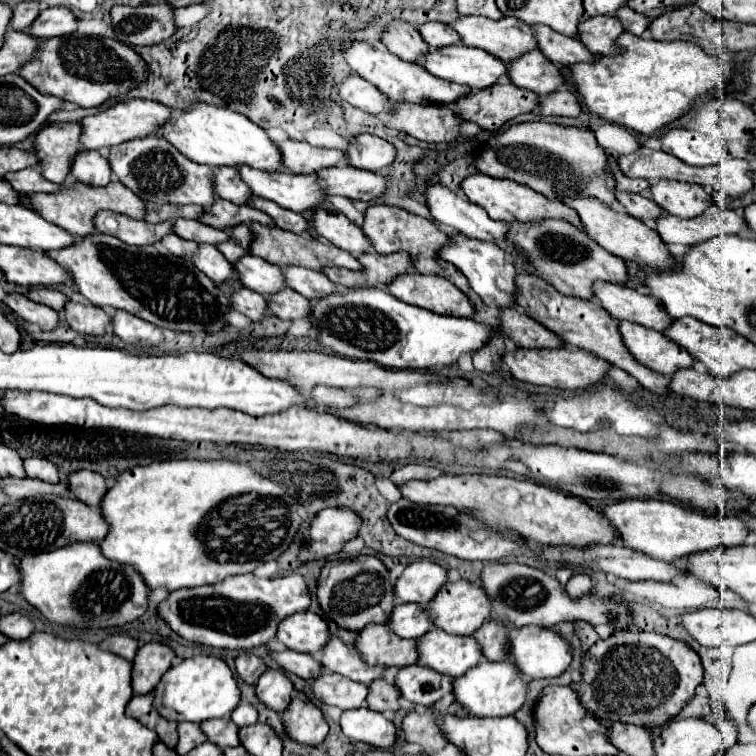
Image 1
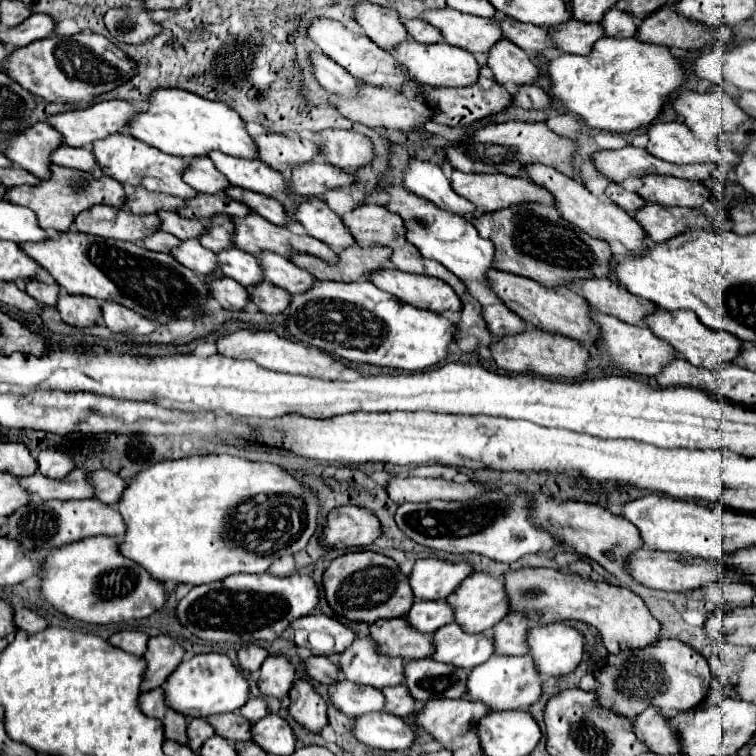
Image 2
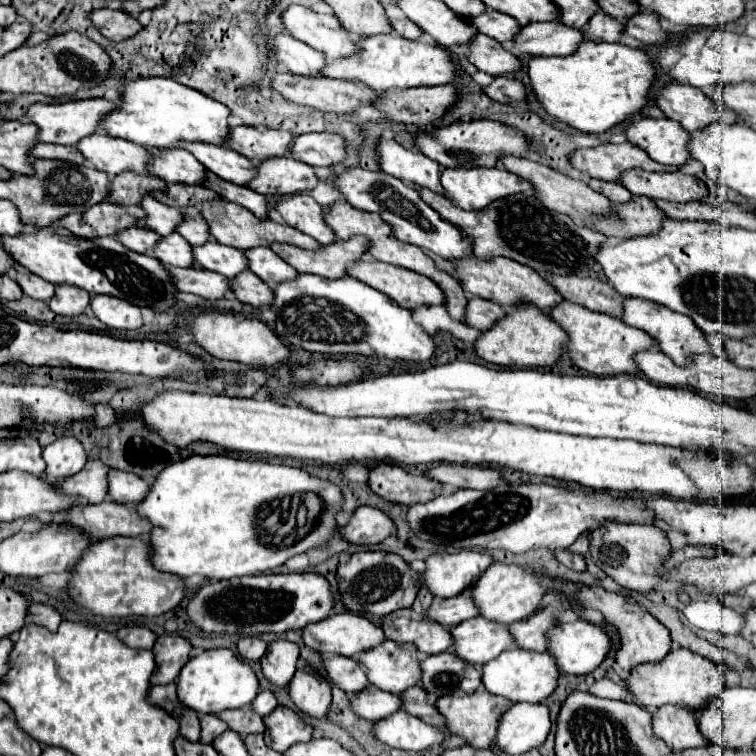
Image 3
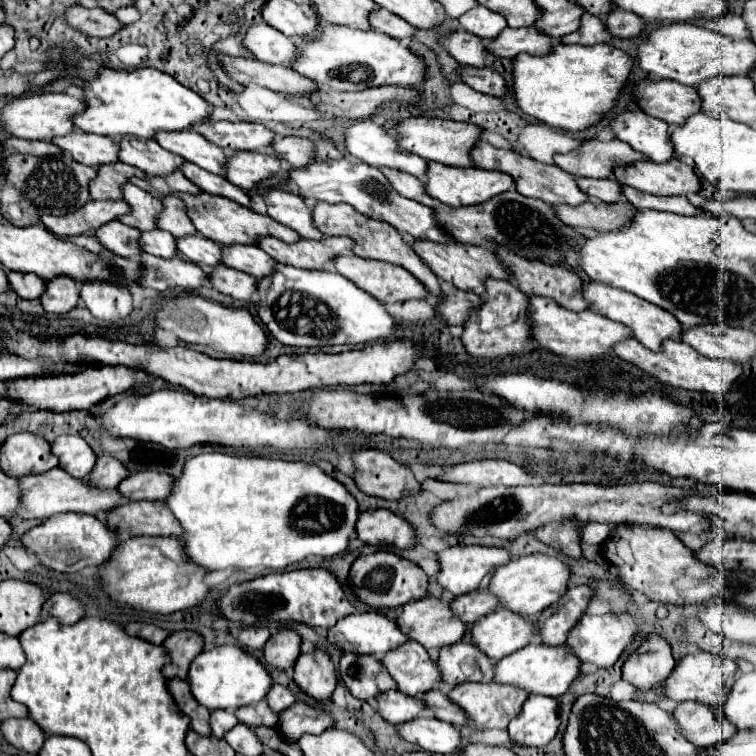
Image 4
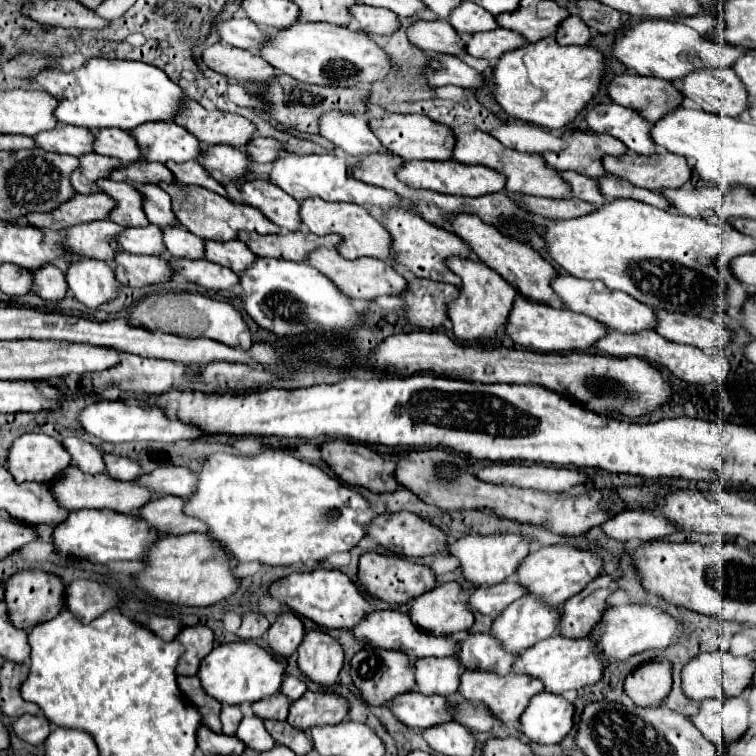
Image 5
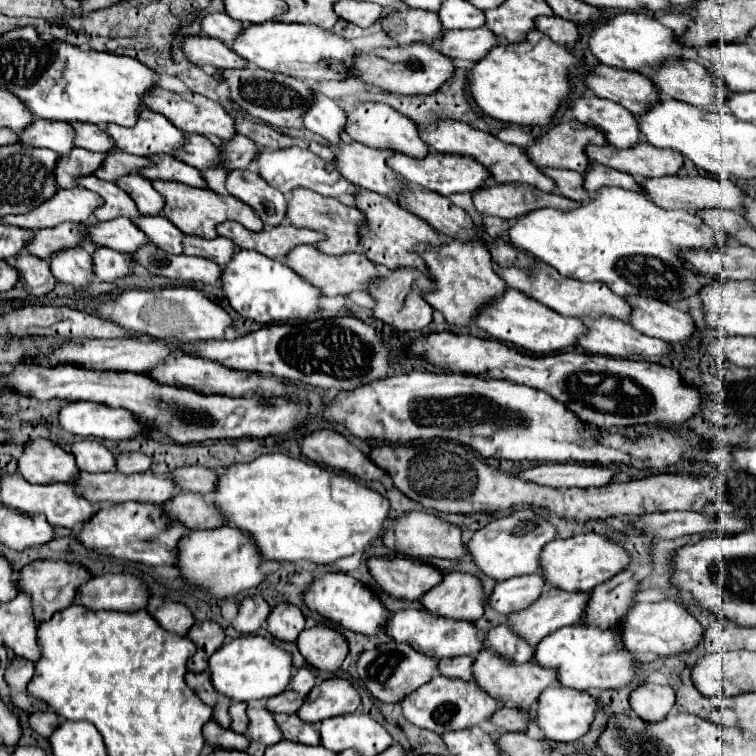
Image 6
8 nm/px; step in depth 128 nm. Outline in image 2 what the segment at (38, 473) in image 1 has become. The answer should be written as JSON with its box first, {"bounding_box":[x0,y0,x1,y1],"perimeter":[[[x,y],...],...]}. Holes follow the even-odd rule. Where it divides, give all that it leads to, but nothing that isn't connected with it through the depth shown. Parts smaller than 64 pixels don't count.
{"bounding_box":[38,448,76,478],"perimeter":[[[46,448],[38,454],[38,472],[48,478],[64,478],[68,472],[76,468],[72,456],[66,450]]]}

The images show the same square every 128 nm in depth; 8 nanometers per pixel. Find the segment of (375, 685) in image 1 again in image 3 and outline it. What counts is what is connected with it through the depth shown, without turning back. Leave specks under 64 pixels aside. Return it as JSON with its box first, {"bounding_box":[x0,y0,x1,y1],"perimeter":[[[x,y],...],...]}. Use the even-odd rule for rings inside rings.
{"bounding_box":[400,686,438,720],"perimeter":[[[422,686],[410,688],[400,698],[404,702],[404,708],[402,710],[406,710],[408,714],[420,716],[422,720],[434,720],[434,718],[438,718],[438,708],[436,708],[436,704],[432,704],[428,700],[428,692],[424,692]]]}

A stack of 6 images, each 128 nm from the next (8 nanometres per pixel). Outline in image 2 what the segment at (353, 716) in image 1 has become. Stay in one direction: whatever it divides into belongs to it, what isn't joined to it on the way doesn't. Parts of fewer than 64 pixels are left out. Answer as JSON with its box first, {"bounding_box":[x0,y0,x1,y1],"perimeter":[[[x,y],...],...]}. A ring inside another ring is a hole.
{"bounding_box":[354,712,418,750],"perimeter":[[[388,712],[356,718],[354,732],[358,740],[380,750],[408,750],[418,742],[418,732],[402,722],[400,716]]]}

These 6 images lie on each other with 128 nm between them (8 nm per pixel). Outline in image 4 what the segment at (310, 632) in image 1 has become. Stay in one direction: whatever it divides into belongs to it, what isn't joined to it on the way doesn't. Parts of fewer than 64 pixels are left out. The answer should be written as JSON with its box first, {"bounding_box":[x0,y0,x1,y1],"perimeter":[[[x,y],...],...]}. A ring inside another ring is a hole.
{"bounding_box":[328,612,408,656],"perimeter":[[[362,612],[346,616],[330,628],[328,640],[342,650],[382,656],[408,642],[408,636],[384,612]]]}

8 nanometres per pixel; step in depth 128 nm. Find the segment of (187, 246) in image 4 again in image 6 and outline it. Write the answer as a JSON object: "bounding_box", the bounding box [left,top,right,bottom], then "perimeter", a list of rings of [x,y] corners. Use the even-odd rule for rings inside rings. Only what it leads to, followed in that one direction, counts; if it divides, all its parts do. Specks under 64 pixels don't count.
{"bounding_box":[132,216,184,254],"perimeter":[[[136,216],[132,218],[136,228],[140,228],[152,244],[170,254],[182,254],[182,238],[184,234],[168,222],[164,216]]]}

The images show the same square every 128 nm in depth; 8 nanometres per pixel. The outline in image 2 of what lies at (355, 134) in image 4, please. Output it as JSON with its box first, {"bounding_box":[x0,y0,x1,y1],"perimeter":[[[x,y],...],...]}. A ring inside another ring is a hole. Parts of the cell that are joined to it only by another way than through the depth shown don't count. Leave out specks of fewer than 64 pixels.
{"bounding_box":[402,158,474,216],"perimeter":[[[410,158],[402,170],[402,182],[406,188],[430,202],[434,202],[438,208],[448,210],[452,214],[460,216],[472,216],[474,208],[458,196],[452,188],[448,178],[442,174],[440,166],[434,162],[424,162],[418,158]]]}

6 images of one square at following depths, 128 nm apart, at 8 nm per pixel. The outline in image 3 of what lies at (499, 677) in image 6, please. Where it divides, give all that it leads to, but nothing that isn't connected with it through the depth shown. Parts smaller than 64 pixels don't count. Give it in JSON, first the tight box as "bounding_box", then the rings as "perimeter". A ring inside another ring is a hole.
{"bounding_box":[436,688,512,748],"perimeter":[[[480,688],[472,694],[446,694],[436,700],[436,708],[448,720],[448,730],[458,736],[464,736],[468,740],[468,744],[472,744],[476,748],[490,748],[494,744],[500,718],[506,712],[506,708],[510,708],[510,704],[512,702],[508,702],[506,698],[494,696],[484,688]]]}

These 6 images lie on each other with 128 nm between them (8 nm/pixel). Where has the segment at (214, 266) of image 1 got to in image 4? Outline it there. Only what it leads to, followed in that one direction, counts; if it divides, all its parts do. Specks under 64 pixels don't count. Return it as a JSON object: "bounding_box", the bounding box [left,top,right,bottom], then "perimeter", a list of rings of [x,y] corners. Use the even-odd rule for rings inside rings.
{"bounding_box":[140,230,176,258],"perimeter":[[[148,230],[140,234],[140,248],[152,256],[160,258],[174,258],[176,252],[176,238],[164,230]]]}

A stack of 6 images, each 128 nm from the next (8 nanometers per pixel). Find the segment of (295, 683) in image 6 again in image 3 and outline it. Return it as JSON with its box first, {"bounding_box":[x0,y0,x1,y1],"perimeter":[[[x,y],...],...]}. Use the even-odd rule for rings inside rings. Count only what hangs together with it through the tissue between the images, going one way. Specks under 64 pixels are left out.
{"bounding_box":[252,690,278,716],"perimeter":[[[264,690],[256,696],[256,700],[252,702],[252,708],[260,714],[260,716],[268,716],[274,708],[278,706],[278,698],[272,690]]]}

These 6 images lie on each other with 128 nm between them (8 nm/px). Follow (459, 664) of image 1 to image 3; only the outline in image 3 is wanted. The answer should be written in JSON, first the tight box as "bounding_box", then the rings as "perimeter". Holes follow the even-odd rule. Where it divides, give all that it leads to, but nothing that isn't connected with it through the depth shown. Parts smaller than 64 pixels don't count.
{"bounding_box":[450,616,514,666],"perimeter":[[[484,616],[466,620],[450,632],[454,636],[454,652],[474,666],[482,666],[514,646],[510,626],[486,620]]]}

